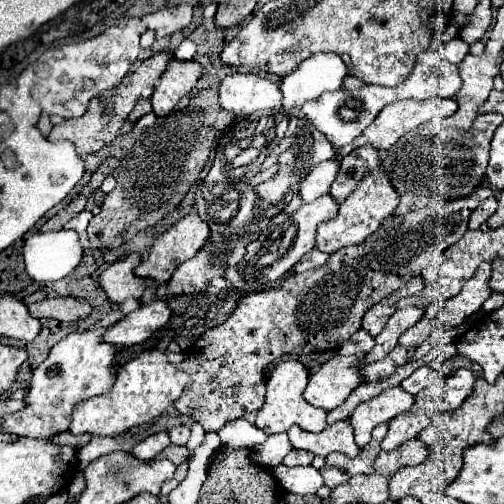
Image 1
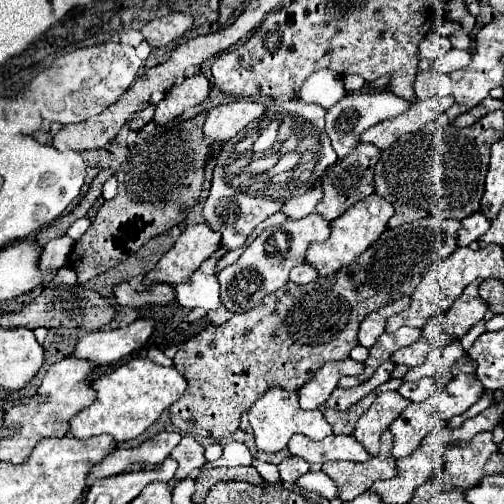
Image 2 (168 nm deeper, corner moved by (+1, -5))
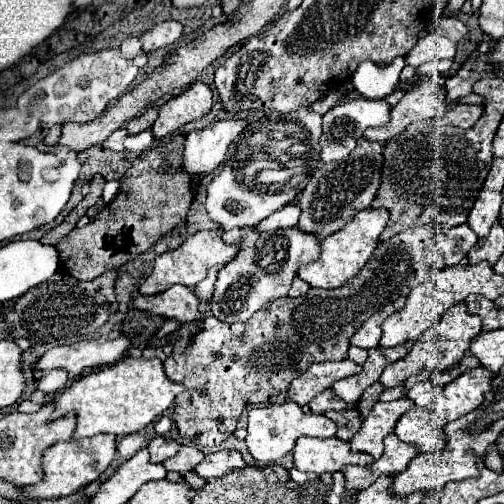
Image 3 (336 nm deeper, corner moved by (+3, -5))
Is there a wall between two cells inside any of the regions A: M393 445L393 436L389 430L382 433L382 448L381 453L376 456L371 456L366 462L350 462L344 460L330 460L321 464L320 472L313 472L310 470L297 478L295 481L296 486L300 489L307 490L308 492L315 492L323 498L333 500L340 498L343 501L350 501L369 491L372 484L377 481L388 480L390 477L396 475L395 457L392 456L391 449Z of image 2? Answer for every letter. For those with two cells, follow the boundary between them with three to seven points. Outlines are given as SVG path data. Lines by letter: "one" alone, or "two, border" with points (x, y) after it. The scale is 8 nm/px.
A: two, border (320, 471), (332, 481), (337, 496)

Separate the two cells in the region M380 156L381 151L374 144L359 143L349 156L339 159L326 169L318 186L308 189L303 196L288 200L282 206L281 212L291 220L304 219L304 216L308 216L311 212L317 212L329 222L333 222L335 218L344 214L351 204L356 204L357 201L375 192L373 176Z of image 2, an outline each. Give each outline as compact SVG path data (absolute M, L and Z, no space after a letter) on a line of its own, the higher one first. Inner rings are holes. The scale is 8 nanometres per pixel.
M359 143L349 156L339 159L333 166L327 168L326 173L321 176L319 182L324 196L316 206L315 212L329 220L329 222L333 222L335 218L344 214L351 204L356 204L357 201L364 199L365 196L373 194L375 192L373 176L380 156L381 151L374 144Z
M320 185L308 189L303 196L288 200L281 208L281 212L286 214L288 219L304 219L311 212L315 212L316 206L322 200L324 194Z

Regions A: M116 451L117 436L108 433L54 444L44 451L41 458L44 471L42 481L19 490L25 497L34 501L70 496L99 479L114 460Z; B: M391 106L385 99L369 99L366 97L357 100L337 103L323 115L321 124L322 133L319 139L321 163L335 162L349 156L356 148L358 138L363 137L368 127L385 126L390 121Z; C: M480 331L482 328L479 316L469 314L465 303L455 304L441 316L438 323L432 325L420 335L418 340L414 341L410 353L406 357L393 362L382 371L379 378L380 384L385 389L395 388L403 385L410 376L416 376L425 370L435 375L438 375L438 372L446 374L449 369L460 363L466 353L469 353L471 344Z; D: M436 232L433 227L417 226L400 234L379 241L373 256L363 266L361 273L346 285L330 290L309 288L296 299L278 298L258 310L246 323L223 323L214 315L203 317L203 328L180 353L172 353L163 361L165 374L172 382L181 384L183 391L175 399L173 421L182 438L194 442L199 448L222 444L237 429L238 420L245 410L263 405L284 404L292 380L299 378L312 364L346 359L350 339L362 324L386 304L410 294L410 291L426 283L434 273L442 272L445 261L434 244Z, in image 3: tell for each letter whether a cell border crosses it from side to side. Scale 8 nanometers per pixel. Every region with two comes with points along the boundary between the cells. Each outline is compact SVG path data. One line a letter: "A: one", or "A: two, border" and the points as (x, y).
A: one
B: one
C: one
D: one

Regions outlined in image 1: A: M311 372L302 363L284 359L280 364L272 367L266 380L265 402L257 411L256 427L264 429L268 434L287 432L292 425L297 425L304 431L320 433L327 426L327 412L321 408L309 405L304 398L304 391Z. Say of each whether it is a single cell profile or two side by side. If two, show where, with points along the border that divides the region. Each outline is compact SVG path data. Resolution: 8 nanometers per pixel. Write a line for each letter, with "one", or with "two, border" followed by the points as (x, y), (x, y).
A: one

